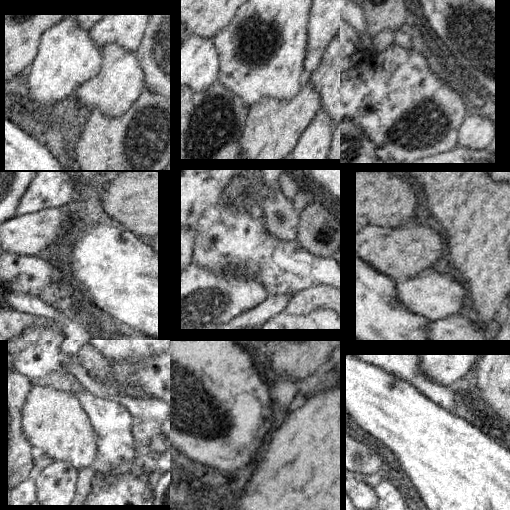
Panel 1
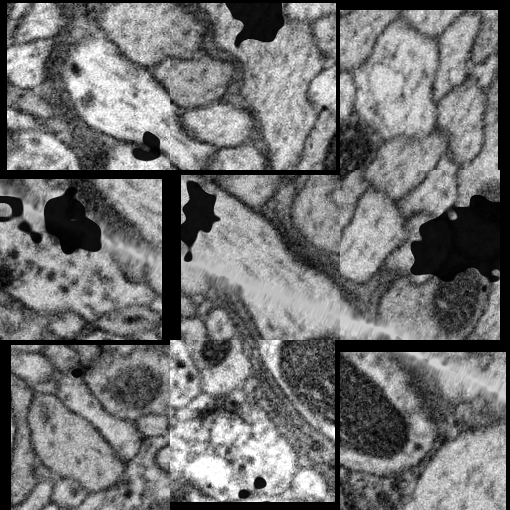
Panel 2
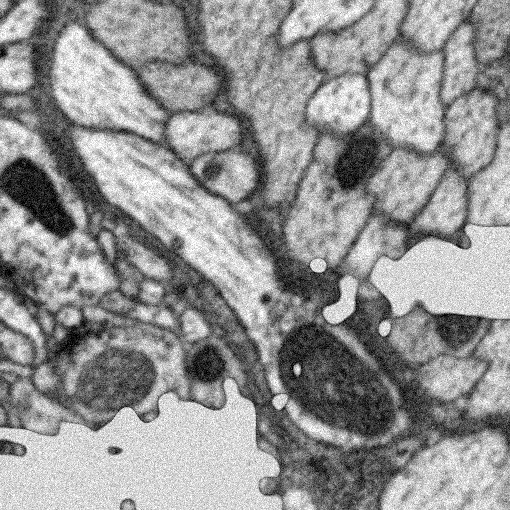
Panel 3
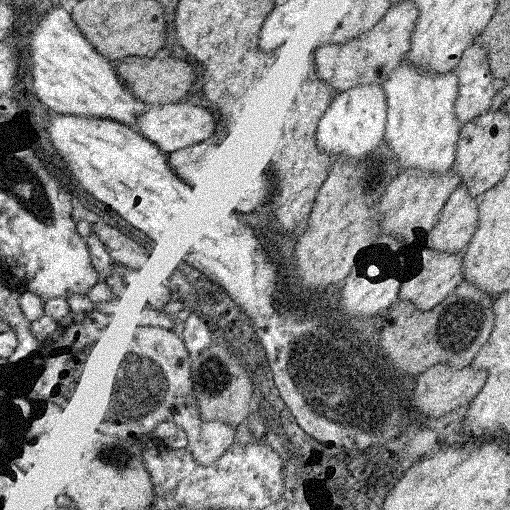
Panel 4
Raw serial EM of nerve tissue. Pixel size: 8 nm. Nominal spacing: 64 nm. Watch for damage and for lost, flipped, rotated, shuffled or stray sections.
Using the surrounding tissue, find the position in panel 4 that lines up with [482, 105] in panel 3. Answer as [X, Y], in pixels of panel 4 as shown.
[501, 116]

